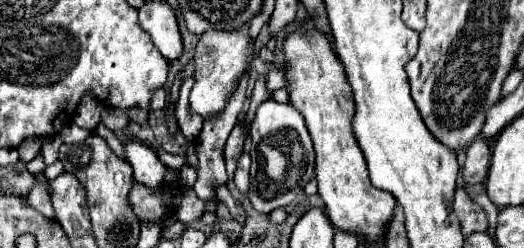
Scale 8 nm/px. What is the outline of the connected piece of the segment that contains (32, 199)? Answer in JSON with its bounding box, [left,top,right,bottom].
[27,178,55,218]

